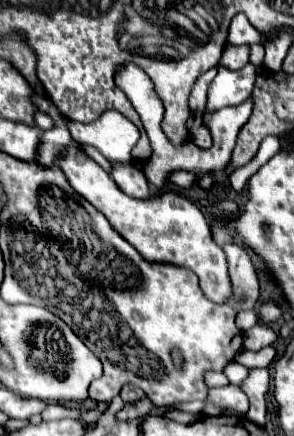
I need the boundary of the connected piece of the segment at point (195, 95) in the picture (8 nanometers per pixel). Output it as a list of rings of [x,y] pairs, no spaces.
[[[212,67],[210,71],[206,71],[204,75],[200,75],[200,77],[196,79],[196,83],[194,83],[192,91],[190,91],[190,99],[188,99],[188,107],[190,107],[192,113],[198,115],[198,111],[200,111],[202,105],[206,103],[206,91],[208,91],[210,81],[216,77],[216,73],[218,73],[218,69]]]

